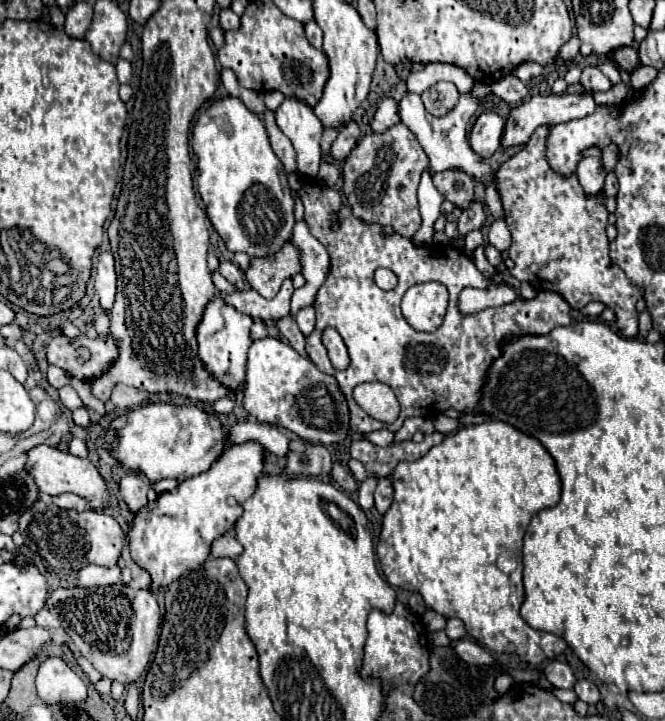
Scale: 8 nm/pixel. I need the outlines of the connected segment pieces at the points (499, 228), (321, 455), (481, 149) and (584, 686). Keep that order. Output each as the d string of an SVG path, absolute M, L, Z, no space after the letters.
M495 220L491 226L489 226L489 244L495 246L499 252L507 252L509 250L509 244L511 244L511 232L507 230L507 224L505 220Z
M291 438L285 466L287 476L315 478L321 474L329 474L331 464L331 456L321 444L309 444L301 438Z
M483 112L475 120L471 132L469 132L469 144L473 152L479 156L491 158L499 146L501 146L501 134L503 134L505 120L497 112Z
M579 680L573 690L575 690L577 698L583 700L583 702L587 702L587 704L595 704L601 698L599 696L599 688L593 682L589 682L589 680Z

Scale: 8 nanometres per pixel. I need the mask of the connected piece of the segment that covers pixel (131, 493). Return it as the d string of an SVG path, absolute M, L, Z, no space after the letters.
M123 476L119 482L119 492L133 514L145 508L149 488L151 488L151 482L141 476Z

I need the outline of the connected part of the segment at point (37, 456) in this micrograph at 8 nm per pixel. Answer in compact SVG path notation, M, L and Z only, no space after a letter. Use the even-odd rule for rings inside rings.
M39 444L37 448L31 448L27 452L27 462L25 462L25 470L35 478L35 484L41 492L47 492L51 496L59 496L65 492L73 492L77 496L83 496L89 500L89 508L91 510L103 510L105 506L109 506L107 500L107 486L99 474L99 470L83 458L77 458L69 452L61 452L57 448L51 448L47 444Z

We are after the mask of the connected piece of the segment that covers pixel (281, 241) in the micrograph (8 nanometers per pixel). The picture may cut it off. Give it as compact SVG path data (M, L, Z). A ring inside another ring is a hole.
M227 96L199 112L191 146L199 174L197 192L227 250L245 252L251 260L273 258L291 242L295 200L287 186L285 168L271 150L265 124L239 98Z

